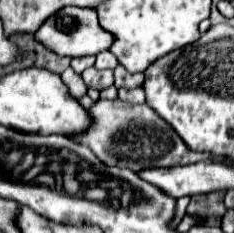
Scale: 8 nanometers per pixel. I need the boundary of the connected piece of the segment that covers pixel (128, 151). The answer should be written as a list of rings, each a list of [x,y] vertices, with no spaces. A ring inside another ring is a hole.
[[[100,99],[90,109],[90,115],[94,119],[94,125],[86,133],[74,137],[74,141],[90,147],[98,155],[98,159],[106,165],[140,171],[148,167],[190,165],[210,159],[210,153],[194,153],[192,149],[186,149],[186,143],[180,141],[178,133],[174,133],[174,129],[148,105],[130,105],[120,99],[114,101]]]

